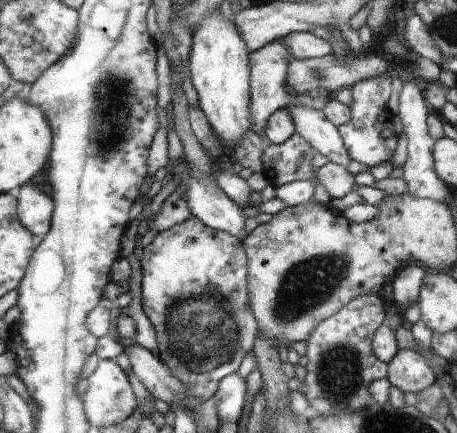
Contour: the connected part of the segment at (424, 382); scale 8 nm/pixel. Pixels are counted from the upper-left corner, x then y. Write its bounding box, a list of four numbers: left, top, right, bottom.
[387,349,435,394]

